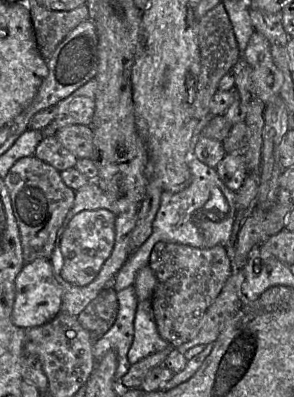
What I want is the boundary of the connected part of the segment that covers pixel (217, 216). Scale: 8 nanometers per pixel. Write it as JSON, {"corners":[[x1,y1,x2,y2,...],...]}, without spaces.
{"corners":[[193,154,190,156,189,168,191,182,184,190,178,193,163,192,152,233,131,253,111,282,115,292,133,286,138,271,148,265,151,251,158,242,177,243,196,248,212,248,217,245,227,247,230,242,237,212,236,192,225,186,215,168,205,165]]}

